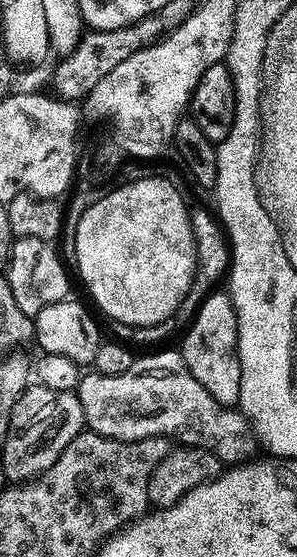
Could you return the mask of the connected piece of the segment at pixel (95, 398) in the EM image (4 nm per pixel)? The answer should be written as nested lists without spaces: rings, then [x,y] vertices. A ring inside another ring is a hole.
[[[175,350],[139,356],[124,375],[83,372],[76,392],[86,416],[85,428],[117,441],[164,437],[215,453],[222,463],[240,463],[253,454],[254,445],[256,449],[250,420],[237,408],[216,403],[192,379],[181,352]]]

